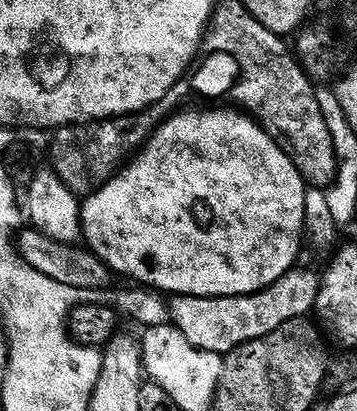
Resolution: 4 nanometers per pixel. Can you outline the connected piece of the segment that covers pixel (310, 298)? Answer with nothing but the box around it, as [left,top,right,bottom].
[168,269,321,356]

